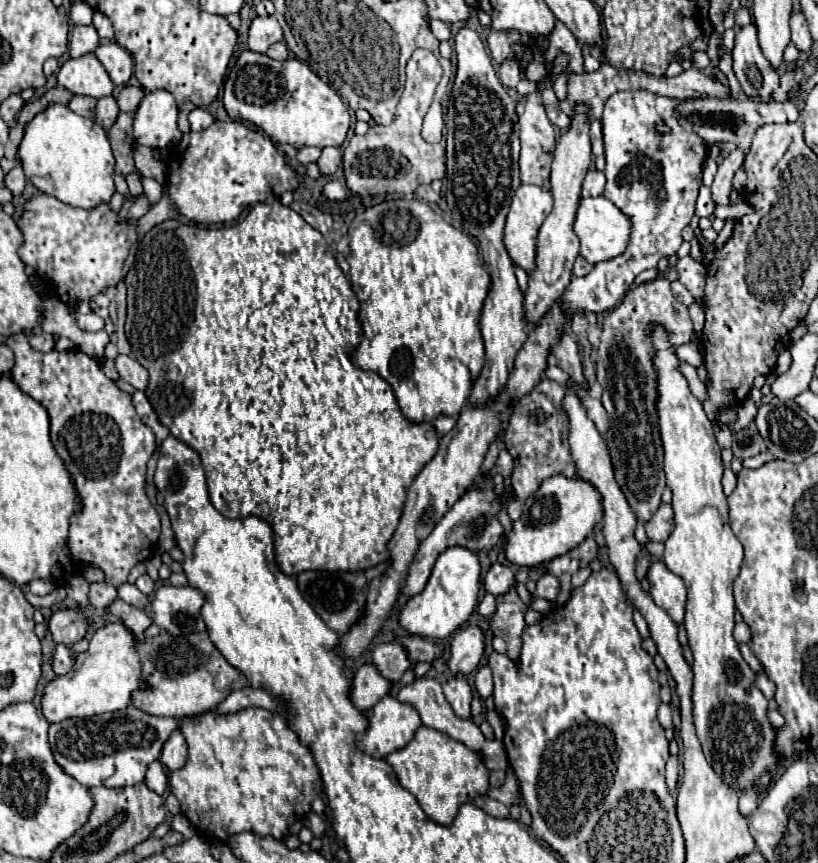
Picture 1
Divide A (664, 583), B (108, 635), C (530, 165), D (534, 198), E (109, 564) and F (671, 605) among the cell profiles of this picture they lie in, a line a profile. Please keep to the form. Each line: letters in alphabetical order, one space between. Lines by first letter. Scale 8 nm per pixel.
A F
B
C
D
E

